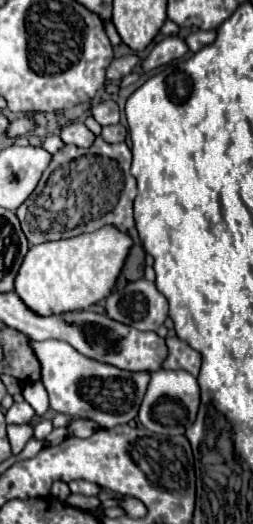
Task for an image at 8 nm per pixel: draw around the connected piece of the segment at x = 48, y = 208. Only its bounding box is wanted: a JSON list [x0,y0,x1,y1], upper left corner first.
[18,136,138,244]

